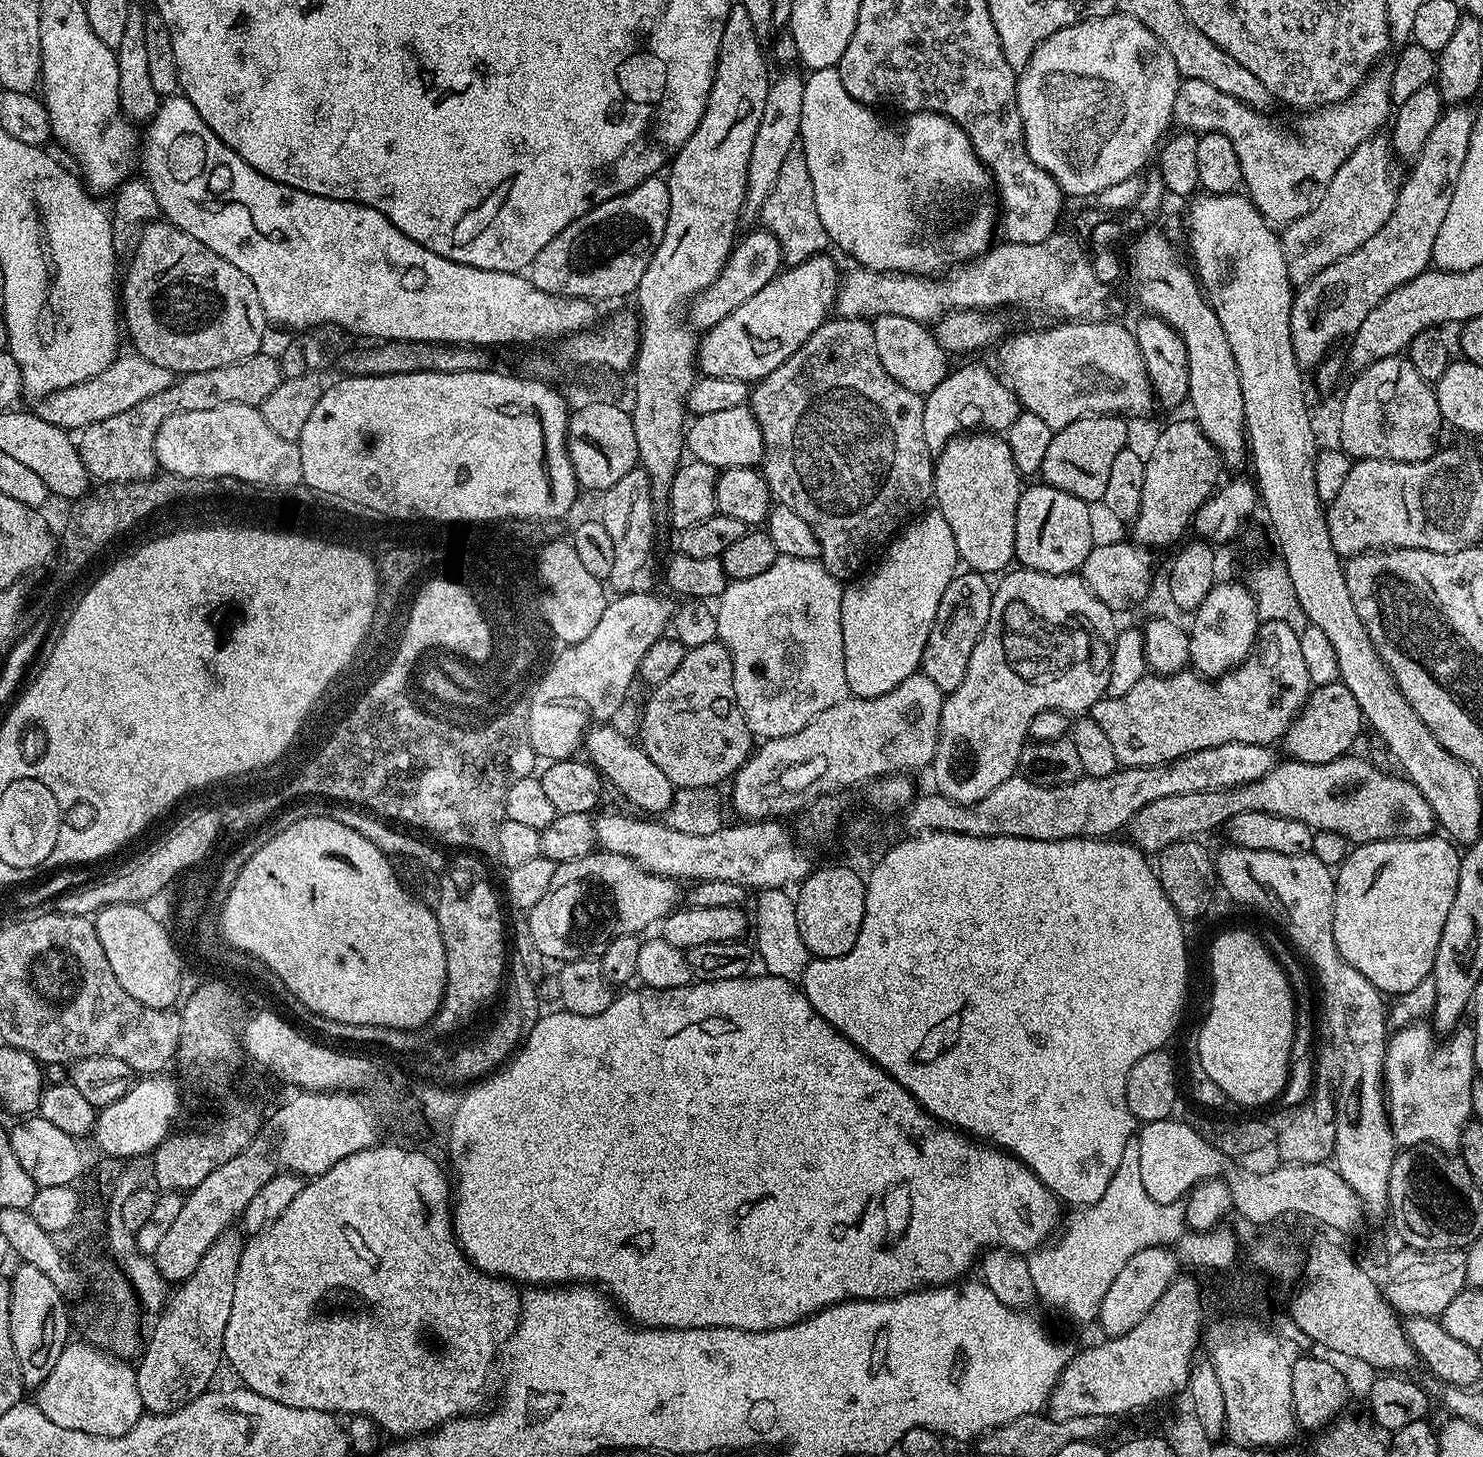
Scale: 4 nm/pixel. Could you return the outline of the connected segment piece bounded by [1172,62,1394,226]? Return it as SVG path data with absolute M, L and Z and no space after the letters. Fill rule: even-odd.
M1377 63L1352 95L1336 104L1305 111L1296 132L1283 132L1278 125L1267 120L1269 117L1265 113L1257 112L1238 98L1222 94L1222 90L1214 90L1214 86L1197 80L1181 83L1172 114L1175 123L1189 132L1226 134L1234 146L1234 154L1238 154L1242 184L1245 189L1249 188L1246 192L1248 199L1265 220L1276 226L1287 226L1307 214L1310 207L1308 192L1300 188L1300 184L1307 180L1327 182L1338 166L1362 146L1362 142L1377 135L1383 129L1380 127L1389 123L1394 112L1392 95L1388 92L1391 77L1391 63Z

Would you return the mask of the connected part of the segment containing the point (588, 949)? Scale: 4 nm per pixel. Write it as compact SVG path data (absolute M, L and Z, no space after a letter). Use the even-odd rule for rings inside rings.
M593 850L581 860L571 860L556 866L554 878L550 878L550 886L546 886L546 894L538 898L533 908L527 909L530 938L542 956L549 961L598 958L616 936L634 936L643 933L643 928L648 928L651 924L652 927L659 925L677 907L676 899L679 896L681 899L682 892L680 894L676 888L679 888L677 881L669 880L667 876L653 876L630 858L613 852Z

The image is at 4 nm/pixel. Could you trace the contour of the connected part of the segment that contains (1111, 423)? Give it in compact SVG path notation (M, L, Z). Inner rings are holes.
M1109 414L1107 416L1083 416L1078 418L1078 422L1070 422L1070 426L1055 429L1050 438L1050 447L1046 450L1046 458L1042 458L1042 466L1038 473L1039 479L1058 490L1064 490L1066 494L1074 494L1074 498L1082 498L1089 506L1095 505L1095 500L1096 503L1103 501L1114 457L1130 444L1128 424L1129 421L1125 417Z

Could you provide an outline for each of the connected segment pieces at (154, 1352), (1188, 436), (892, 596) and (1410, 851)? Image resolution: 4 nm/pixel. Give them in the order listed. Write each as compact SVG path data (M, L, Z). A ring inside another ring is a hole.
M229 1230L214 1238L214 1246L202 1254L202 1262L198 1262L194 1274L183 1280L169 1300L167 1297L162 1311L155 1317L152 1337L143 1345L140 1364L135 1365L138 1394L142 1394L145 1413L184 1408L213 1387L212 1379L224 1360L226 1322L230 1322L238 1262L246 1243L245 1237L237 1232Z
M1195 419L1176 420L1168 424L1160 432L1160 437L1152 444L1152 453L1147 453L1144 461L1144 477L1142 478L1142 504L1134 523L1131 525L1135 543L1141 546L1152 544L1168 544L1171 540L1179 541L1180 534L1193 523L1195 514L1212 495L1217 487L1216 479L1222 473L1222 461L1216 453L1216 447L1202 434Z
M939 510L931 511L925 516L917 515L887 545L883 553L884 561L869 576L861 575L844 588L842 650L846 658L846 682L849 693L853 696L878 698L878 694L886 694L886 690L894 690L898 682L906 682L906 678L921 671L920 659L926 650L926 638L930 638L934 618L938 614L938 602L942 602L942 594L946 594L946 586L950 586L952 577L958 572L954 530L950 530L950 525L947 524L946 518L942 518Z
M1433 834L1413 840L1375 840L1369 844L1358 844L1349 851L1339 865L1335 873L1336 897L1334 898L1334 922L1332 923L1334 942L1338 946L1341 958L1350 966L1354 966L1354 970L1358 970L1358 974L1362 974L1362 978L1371 982L1381 994L1393 992L1393 997L1400 997L1404 992L1414 990L1424 978L1431 976L1434 958L1438 954L1438 938L1442 938L1442 926L1446 926L1446 914L1450 914L1450 905L1454 902L1454 890L1458 890L1460 858L1461 853L1451 839L1440 834Z

